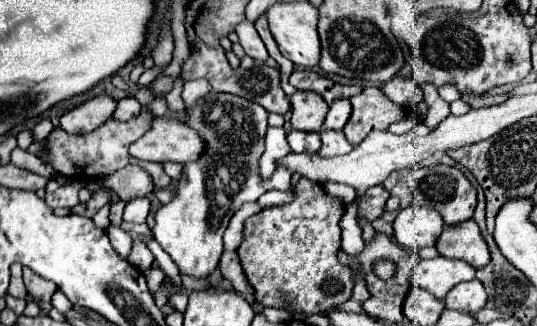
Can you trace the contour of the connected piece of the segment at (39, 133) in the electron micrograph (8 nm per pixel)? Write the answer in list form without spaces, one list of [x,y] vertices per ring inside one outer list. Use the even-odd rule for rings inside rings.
[[[42,120],[34,130],[32,130],[32,138],[34,138],[34,142],[42,142],[50,132],[52,132],[52,122],[50,120]]]

